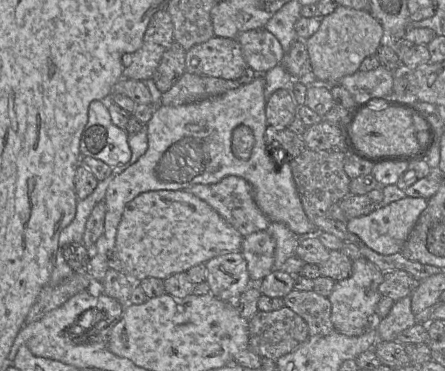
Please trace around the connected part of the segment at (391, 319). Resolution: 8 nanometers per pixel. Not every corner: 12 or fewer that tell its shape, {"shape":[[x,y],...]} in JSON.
{"shape":[[411,296],[395,302],[376,319],[378,340],[395,341],[417,323]]}

